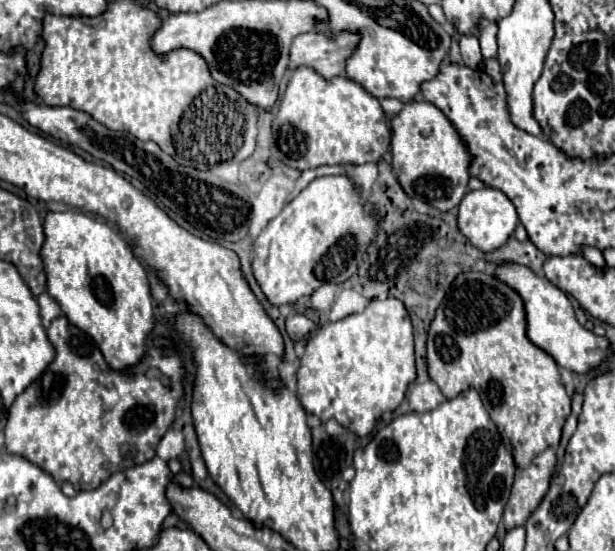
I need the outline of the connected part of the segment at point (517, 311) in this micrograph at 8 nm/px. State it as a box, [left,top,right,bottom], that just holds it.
[428,271,570,531]

